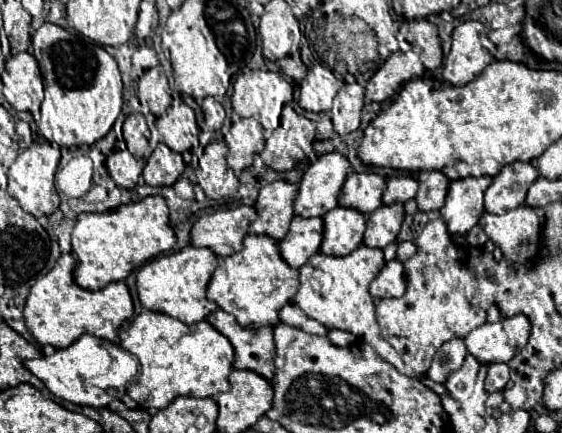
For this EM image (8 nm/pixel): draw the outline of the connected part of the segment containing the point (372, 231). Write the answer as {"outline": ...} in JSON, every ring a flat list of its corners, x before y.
{"outline":[[402,204,380,206,366,220,366,232,362,244,368,248,384,248,396,242,402,220,404,220]]}

